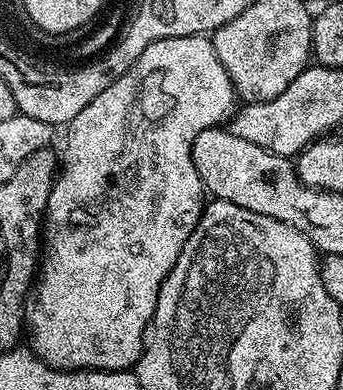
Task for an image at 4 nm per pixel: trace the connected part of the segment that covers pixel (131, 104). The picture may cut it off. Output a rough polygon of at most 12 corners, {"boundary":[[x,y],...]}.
{"boundary":[[159,39],[69,122],[27,305],[52,369],[129,371],[239,97]]}

